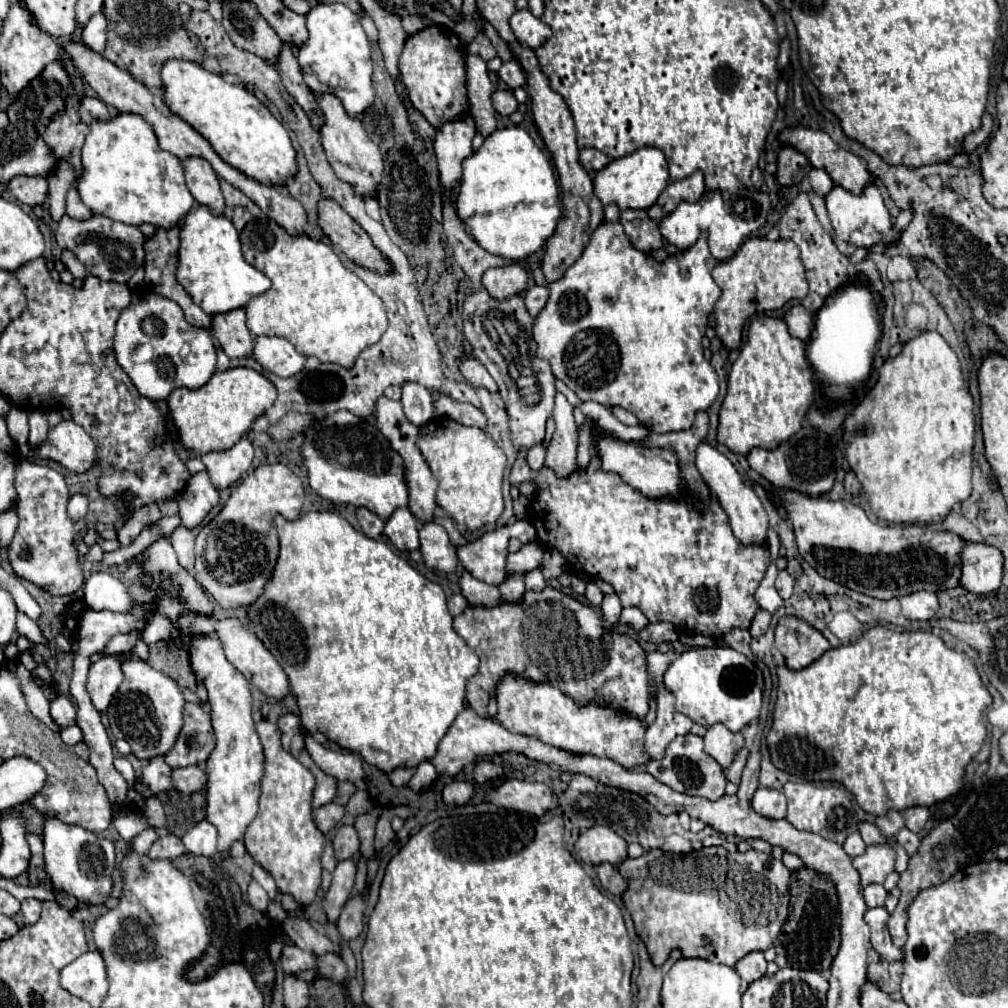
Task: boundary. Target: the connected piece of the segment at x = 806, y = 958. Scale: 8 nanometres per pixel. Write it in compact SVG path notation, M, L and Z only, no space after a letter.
M807 866L795 870L791 874L791 904L789 918L781 928L779 942L787 950L787 960L793 968L801 970L825 970L831 966L837 950L839 950L839 904L837 892L829 876L819 874Z

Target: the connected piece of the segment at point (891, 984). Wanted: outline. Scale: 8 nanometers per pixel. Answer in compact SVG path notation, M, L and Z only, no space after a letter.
M869 960L867 978L879 988L883 988L893 1000L901 1000L899 984L901 984L903 964L901 962L883 962L883 960Z

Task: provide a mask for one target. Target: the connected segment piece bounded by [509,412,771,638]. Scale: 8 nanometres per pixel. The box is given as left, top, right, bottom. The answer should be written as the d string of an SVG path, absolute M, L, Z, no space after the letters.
M697 412L691 430L655 434L639 440L639 446L667 448L673 450L679 460L679 470L689 490L689 498L647 498L615 472L603 472L601 460L593 452L591 462L585 472L573 472L567 478L559 478L551 468L543 466L541 470L531 470L525 454L519 454L509 482L521 486L523 482L535 482L537 492L531 502L529 522L537 530L537 542L547 548L561 552L567 562L583 572L591 580L605 580L615 588L623 606L637 606L651 622L671 622L681 634L701 634L709 638L721 638L731 628L749 628L759 604L753 594L763 580L767 566L771 562L769 548L765 544L743 544L739 542L729 526L727 514L719 506L719 500L711 494L703 478L695 468L695 448L699 440L707 436L709 416L707 412Z

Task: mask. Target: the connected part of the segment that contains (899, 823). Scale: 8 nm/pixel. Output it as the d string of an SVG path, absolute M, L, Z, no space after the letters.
M889 810L885 816L879 816L875 822L883 834L887 836L895 836L895 832L899 832L899 828L905 826L905 820L901 816L899 810Z

